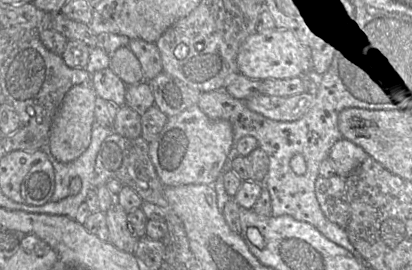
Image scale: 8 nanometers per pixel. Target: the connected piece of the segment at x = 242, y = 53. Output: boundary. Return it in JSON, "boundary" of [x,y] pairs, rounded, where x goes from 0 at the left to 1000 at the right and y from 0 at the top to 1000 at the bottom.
{"boundary":[[[670,104],[653,119],[619,122],[583,174],[575,241],[580,270],[617,296],[757,281],[757,174],[740,170],[709,111]]]}

